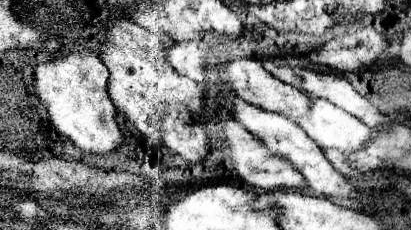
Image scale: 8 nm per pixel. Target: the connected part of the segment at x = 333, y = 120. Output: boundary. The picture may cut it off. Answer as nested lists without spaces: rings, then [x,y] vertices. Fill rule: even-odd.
[[[308,96],[308,112],[298,120],[298,126],[324,150],[326,158],[334,164],[334,168],[342,170],[342,174],[346,174],[346,176],[354,176],[350,164],[344,158],[344,152],[358,150],[370,138],[370,128],[364,122],[360,122],[358,118],[354,118],[352,114],[344,112],[342,108],[334,106],[332,102],[324,100],[324,98]]]

